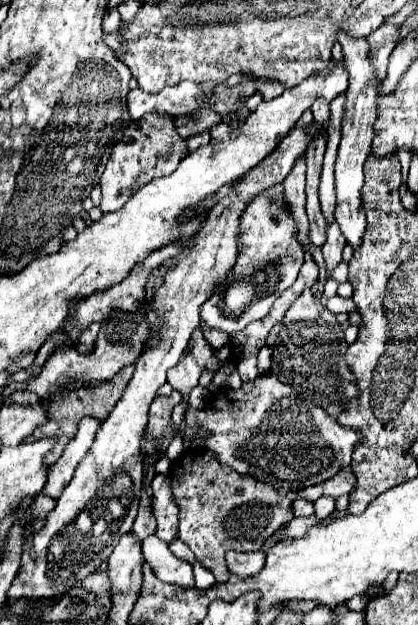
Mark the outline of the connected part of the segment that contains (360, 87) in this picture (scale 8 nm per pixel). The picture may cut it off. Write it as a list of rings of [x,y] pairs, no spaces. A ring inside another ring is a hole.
[[[340,33],[338,41],[342,45],[344,61],[350,73],[350,87],[346,91],[346,105],[344,105],[344,117],[342,117],[342,141],[338,147],[336,157],[336,223],[342,227],[342,235],[346,237],[348,245],[352,249],[358,249],[362,245],[362,235],[366,229],[366,215],[360,203],[360,187],[364,183],[362,165],[368,159],[370,153],[370,141],[374,137],[372,125],[376,119],[376,99],[378,99],[378,85],[372,79],[374,67],[368,61],[368,41],[364,37],[356,39],[348,33]]]

